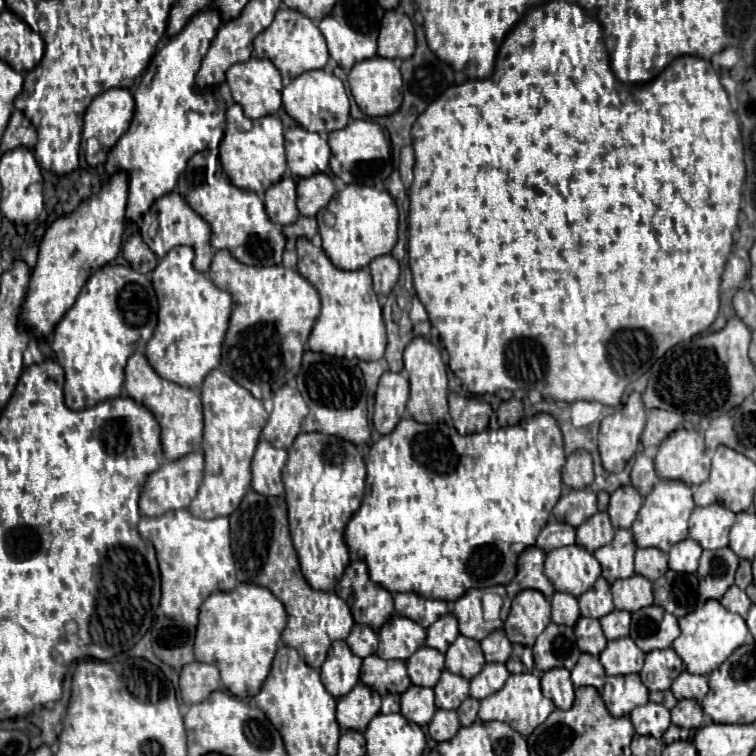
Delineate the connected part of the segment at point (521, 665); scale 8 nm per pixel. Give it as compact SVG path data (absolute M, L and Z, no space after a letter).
M515 644L513 654L509 656L509 660L505 664L507 664L507 670L511 670L511 674L527 672L527 668L533 668L533 656L531 656L529 648Z

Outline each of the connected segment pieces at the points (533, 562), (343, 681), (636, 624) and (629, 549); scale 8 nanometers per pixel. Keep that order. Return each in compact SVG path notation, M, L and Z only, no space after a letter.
M537 546L525 548L525 552L521 552L519 562L517 562L517 576L505 586L507 596L513 598L517 592L533 588L533 590L543 592L543 596L549 600L555 588L551 586L551 582L547 580L543 572L543 562L545 562L545 552L541 548Z
M333 642L327 660L321 666L321 682L327 680L327 692L333 698L345 696L357 682L361 672L361 658L351 652L345 642Z
M647 606L631 614L631 640L643 652L669 648L677 636L677 618L661 606Z
M617 530L615 538L609 544L595 550L595 556L603 570L601 576L609 580L609 584L619 578L631 578L635 574L633 570L635 548L637 546L633 534L629 530Z

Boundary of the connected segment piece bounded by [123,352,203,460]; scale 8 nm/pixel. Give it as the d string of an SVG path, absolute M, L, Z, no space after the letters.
M135 352L125 366L125 392L149 408L161 426L161 446L167 460L177 460L201 446L203 438L203 408L201 408L201 394L199 390L191 390L161 378L147 362L141 352Z

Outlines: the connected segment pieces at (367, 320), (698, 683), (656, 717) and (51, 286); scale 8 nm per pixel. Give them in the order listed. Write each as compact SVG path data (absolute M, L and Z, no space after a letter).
M307 238L297 240L297 256L299 274L307 278L321 296L321 314L317 316L309 334L309 350L347 360L379 360L385 354L387 338L381 318L381 305L377 294L373 292L369 270L361 268L347 272L335 268L327 254L321 248L313 246Z
M683 670L681 676L673 682L671 692L675 694L677 700L683 700L683 698L701 700L709 692L707 676L697 676L697 674L691 674L691 672Z
M643 704L637 706L631 712L631 722L635 726L635 732L639 736L653 736L653 738L661 738L663 732L669 728L671 718L669 718L669 710L663 704Z
M119 170L99 188L99 192L85 198L75 212L55 220L41 242L37 266L31 276L29 292L21 310L21 322L39 336L53 332L61 316L75 304L85 280L115 260L121 250L121 238L125 232L125 208L127 208L127 172Z

